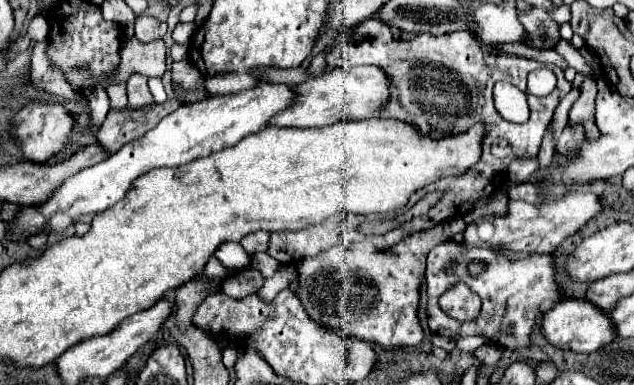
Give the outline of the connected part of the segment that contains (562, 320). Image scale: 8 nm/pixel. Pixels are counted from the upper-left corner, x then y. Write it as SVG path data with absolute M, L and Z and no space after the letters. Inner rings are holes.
M578 298L564 300L558 306L554 306L554 310L548 310L542 318L542 332L550 344L564 350L572 350L572 352L584 352L584 354L596 352L618 338L616 324L610 318L610 314L594 306L592 302L578 300Z

